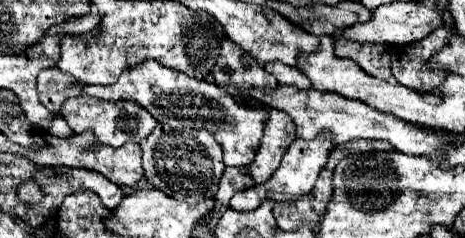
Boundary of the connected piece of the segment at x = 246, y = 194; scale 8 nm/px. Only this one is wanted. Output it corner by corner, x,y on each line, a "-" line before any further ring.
322,133
320,137
312,139
312,141
304,141
300,137
294,139
294,143
290,145
290,149
284,153
282,157
282,163
280,167
274,171
274,175
262,183
262,185
256,185
252,189
246,189
246,191
238,191
232,201
230,201
230,207
236,209
236,211
254,211
260,207
260,203
264,199
272,199
274,203
292,203
296,199
300,199
302,195
308,195
318,179
318,173
324,169
326,165
326,159
330,155
330,135
328,133

